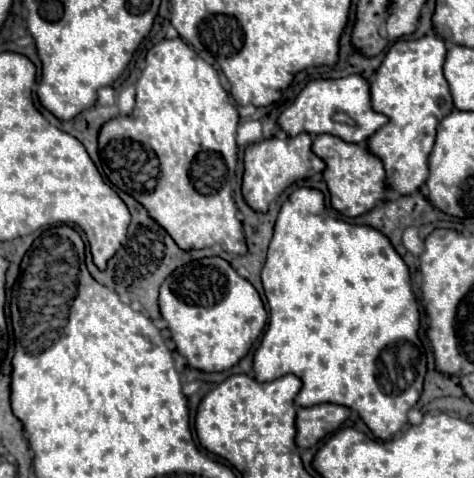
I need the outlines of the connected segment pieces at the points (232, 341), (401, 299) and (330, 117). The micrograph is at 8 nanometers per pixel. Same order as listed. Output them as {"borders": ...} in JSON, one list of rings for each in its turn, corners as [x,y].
{"borders":[[[[202,258],[176,268],[160,286],[158,306],[162,318],[168,322],[170,336],[176,344],[176,352],[186,358],[188,366],[200,372],[222,372],[232,368],[262,334],[268,314],[256,292],[256,288],[236,274],[236,270],[222,258]]],[[[298,188],[290,194],[290,198],[282,204],[276,226],[274,226],[274,236],[270,240],[268,256],[262,268],[262,286],[264,294],[270,306],[270,322],[268,328],[260,340],[260,346],[254,352],[254,376],[258,382],[270,382],[276,380],[284,374],[294,374],[302,380],[302,388],[294,398],[296,406],[316,406],[316,404],[340,404],[350,410],[356,410],[358,416],[364,420],[364,424],[372,430],[372,434],[380,440],[390,440],[404,424],[406,424],[406,414],[408,410],[418,402],[420,392],[422,392],[422,382],[426,374],[426,356],[422,352],[422,344],[418,344],[418,326],[420,326],[420,314],[416,306],[416,298],[410,288],[410,276],[408,276],[408,266],[404,260],[396,254],[392,248],[390,240],[370,228],[370,226],[358,226],[358,224],[348,224],[344,220],[330,218],[324,210],[324,196],[318,190],[310,188]]],[[[346,76],[338,80],[312,80],[306,88],[298,94],[294,104],[286,108],[280,118],[278,126],[288,136],[298,136],[302,132],[308,134],[330,134],[338,136],[344,142],[362,144],[366,142],[380,126],[384,126],[388,118],[384,114],[376,114],[370,104],[370,88],[362,76]]]]}

